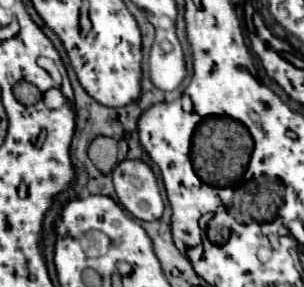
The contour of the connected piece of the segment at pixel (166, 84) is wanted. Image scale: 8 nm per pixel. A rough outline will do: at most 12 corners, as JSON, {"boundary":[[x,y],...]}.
{"boundary":[[177,36],[171,52],[155,40],[149,54],[151,82],[175,90],[187,74]]}

